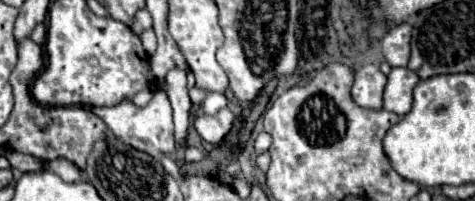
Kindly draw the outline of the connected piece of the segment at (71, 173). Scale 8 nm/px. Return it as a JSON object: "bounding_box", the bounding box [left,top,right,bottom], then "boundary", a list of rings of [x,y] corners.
{"bounding_box":[46,158,82,182],"boundary":[[[56,158],[52,162],[46,162],[46,170],[58,174],[64,182],[78,182],[82,178],[82,172],[78,170],[78,166],[74,166],[66,158]]]}

